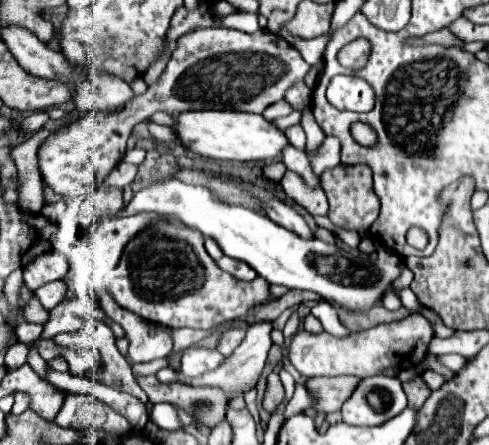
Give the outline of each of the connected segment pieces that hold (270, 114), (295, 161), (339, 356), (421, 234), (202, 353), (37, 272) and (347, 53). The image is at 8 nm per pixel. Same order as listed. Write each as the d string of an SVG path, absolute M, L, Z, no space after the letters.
M280 100L280 102L276 102L276 104L272 104L270 108L266 108L266 112L262 112L262 116L266 118L266 120L276 120L276 118L282 118L282 116L288 116L290 112L292 112L294 108L288 104L288 102L284 102L284 100Z
M290 146L282 154L282 160L284 160L284 164L286 164L288 170L296 172L306 182L306 186L310 186L310 188L318 188L320 186L320 178L310 168L310 160L308 160L308 156L306 156L304 150L298 150L298 148Z
M422 314L408 316L400 322L378 324L374 328L354 332L346 338L336 338L326 332L308 334L306 330L298 330L290 342L290 358L292 358L294 368L306 378L342 376L342 374L368 378L390 366L398 370L404 370L408 366L410 368L418 366L422 358L426 356L426 348L432 336L434 336L432 324Z
M410 228L408 230L408 242L414 246L414 248L424 248L426 244L428 244L428 234L426 234L426 230L422 230L422 228Z
M186 350L182 356L182 374L188 378L198 378L210 370L216 370L222 364L224 356L218 350Z
M46 252L24 268L24 284L28 290L36 290L46 282L66 278L66 272L68 260L58 252Z
M356 40L354 44L350 44L348 48L342 50L342 54L338 54L340 58L340 64L344 68L350 68L350 70L358 70L362 68L362 64L366 64L366 58L368 58L368 50L370 46L366 44L366 40Z

